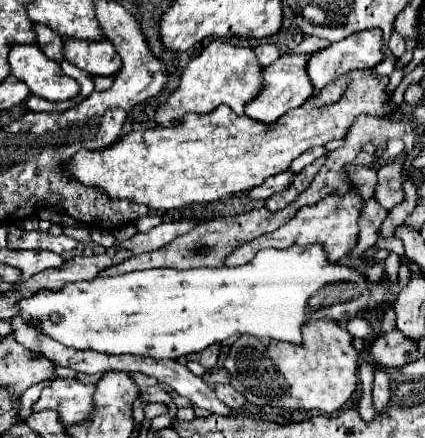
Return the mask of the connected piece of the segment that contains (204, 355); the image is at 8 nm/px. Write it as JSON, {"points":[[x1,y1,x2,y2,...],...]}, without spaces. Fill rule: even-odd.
{"points":[[220,344,208,346,208,350,202,350,202,352,196,354,194,358,196,358,204,368,214,368,214,366,216,366,216,360,218,360,218,354,220,354]]}

